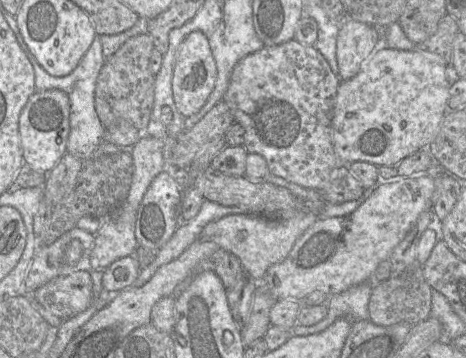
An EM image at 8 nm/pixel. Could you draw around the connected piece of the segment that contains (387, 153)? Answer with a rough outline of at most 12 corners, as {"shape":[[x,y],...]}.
{"shape":[[373,49],[340,80],[343,164],[428,149],[448,111],[441,56]]}

